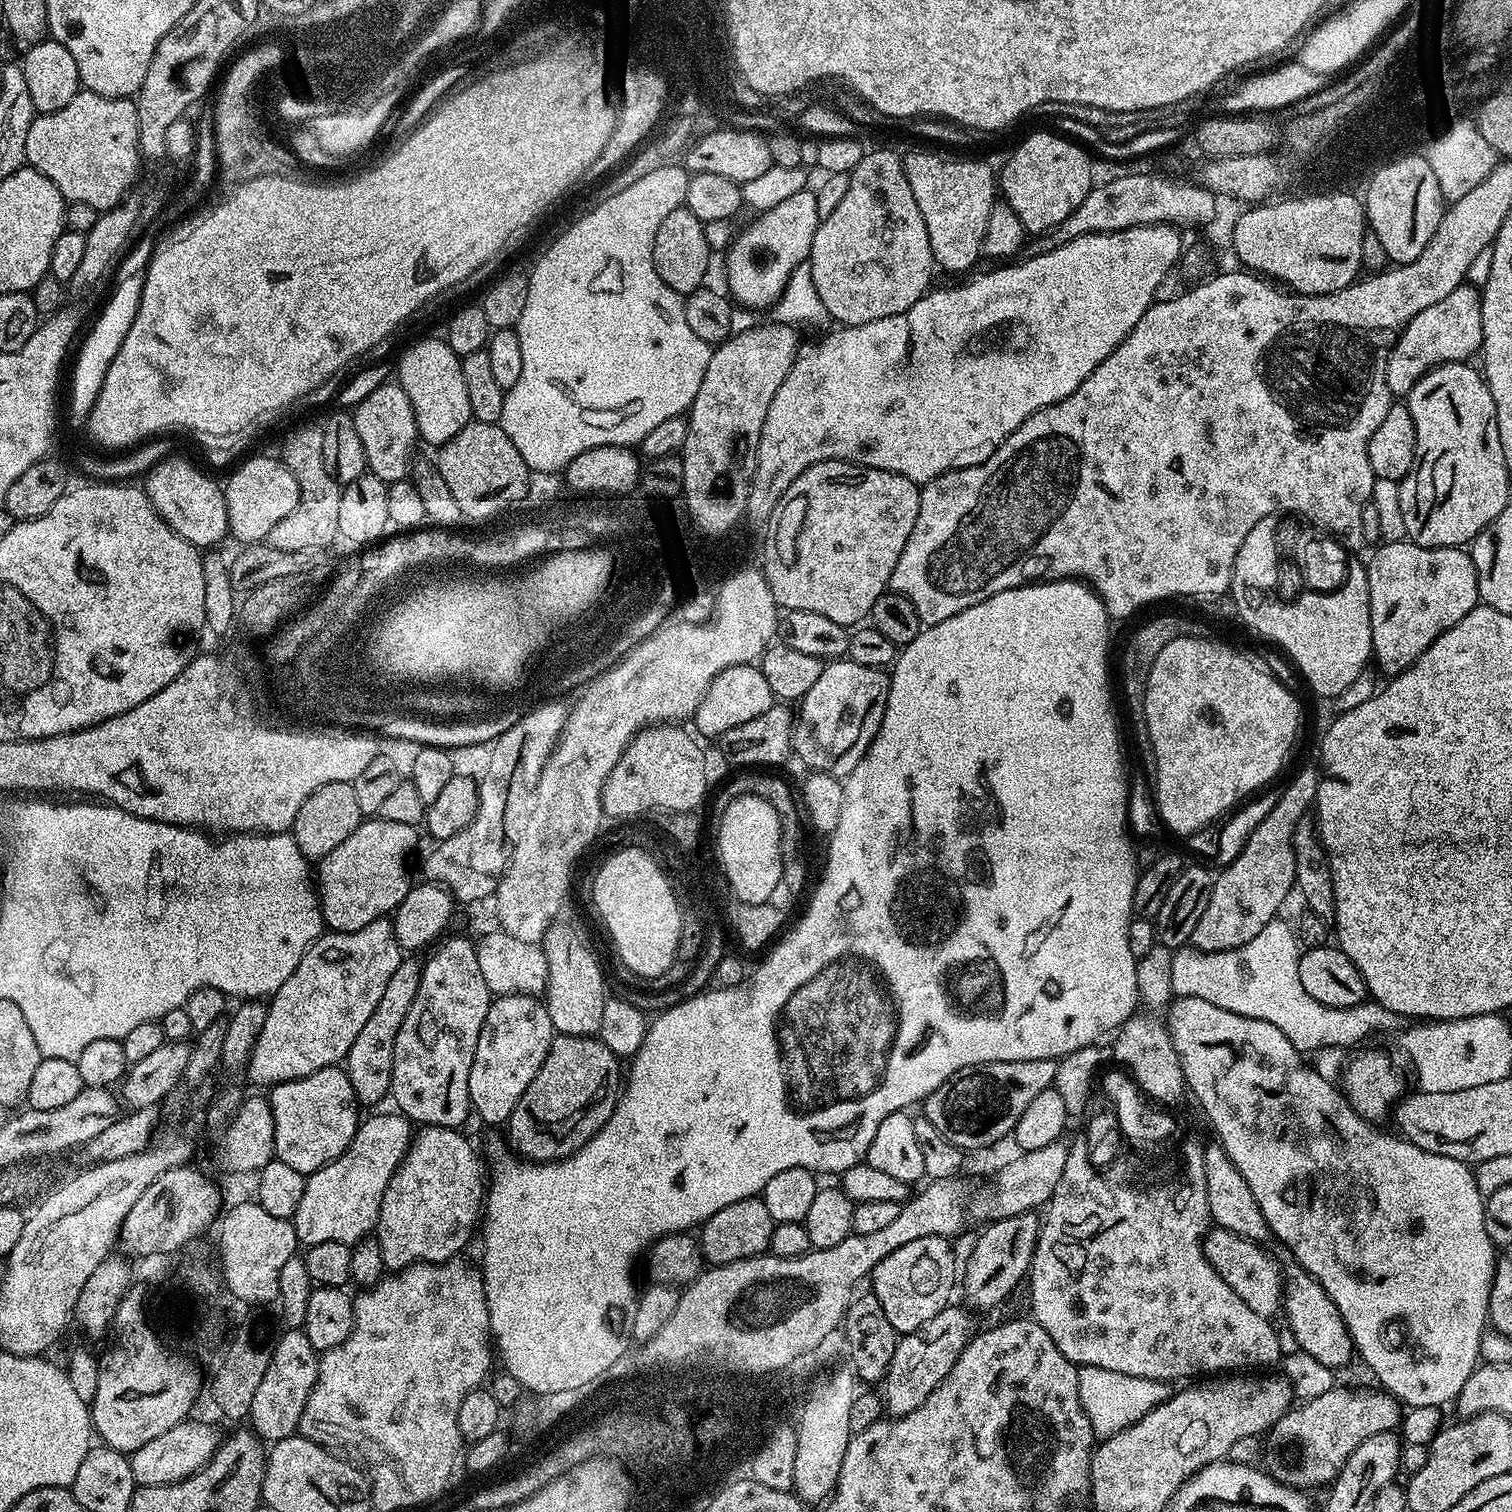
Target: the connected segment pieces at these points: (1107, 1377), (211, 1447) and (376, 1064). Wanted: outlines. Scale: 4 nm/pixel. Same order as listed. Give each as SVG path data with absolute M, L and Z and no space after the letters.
M1083 1366L1078 1371L1078 1394L1082 1410L1086 1418L1090 1418L1093 1437L1107 1438L1118 1434L1118 1430L1126 1430L1126 1426L1138 1422L1138 1418L1167 1400L1170 1388L1163 1380L1134 1378L1114 1370L1102 1370L1098 1366Z
M189 1418L178 1426L170 1426L166 1434L158 1434L158 1438L146 1442L146 1446L131 1453L130 1459L137 1485L179 1484L181 1480L199 1472L211 1462L212 1455L220 1449L221 1439L222 1433L204 1420Z
M401 959L378 1006L374 1006L374 1014L370 1014L366 1026L362 1026L358 1038L354 1038L354 1046L350 1046L346 1057L346 1071L350 1086L354 1088L354 1094L361 1105L376 1104L383 1096L389 1095L394 1070L394 1042L398 1038L398 1030L402 1030L402 1022L406 1022L406 1014L410 1014L414 994L418 994L421 967L419 959Z

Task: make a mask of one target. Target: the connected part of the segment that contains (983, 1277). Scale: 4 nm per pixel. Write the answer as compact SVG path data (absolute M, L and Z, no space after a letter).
M1031 1211L993 1220L983 1229L968 1261L962 1264L962 1288L964 1284L964 1296L973 1309L998 1307L1019 1286L1020 1279L1029 1275L1041 1223L1041 1217Z

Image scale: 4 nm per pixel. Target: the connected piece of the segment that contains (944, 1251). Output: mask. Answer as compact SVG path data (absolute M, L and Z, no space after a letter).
M916 1236L914 1242L898 1246L894 1254L886 1254L870 1273L870 1291L882 1302L890 1326L897 1334L917 1332L934 1314L949 1307L948 1295L958 1284L958 1260L943 1236Z

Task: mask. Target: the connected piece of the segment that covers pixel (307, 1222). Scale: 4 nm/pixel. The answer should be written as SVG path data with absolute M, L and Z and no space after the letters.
M391 1111L369 1120L367 1117L356 1129L348 1149L307 1177L302 1202L298 1202L298 1210L291 1219L301 1245L342 1242L351 1246L375 1229L382 1194L386 1194L390 1178L404 1161L414 1135L413 1121L399 1111Z

